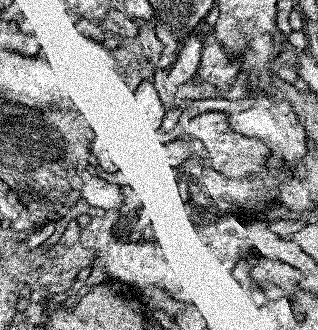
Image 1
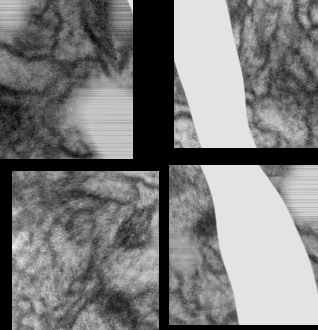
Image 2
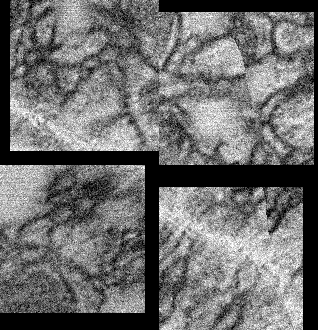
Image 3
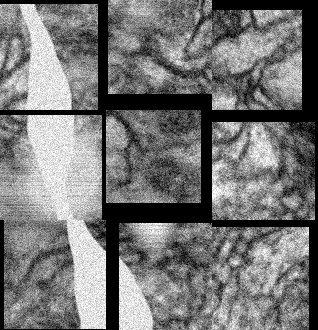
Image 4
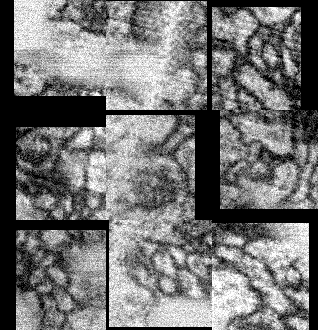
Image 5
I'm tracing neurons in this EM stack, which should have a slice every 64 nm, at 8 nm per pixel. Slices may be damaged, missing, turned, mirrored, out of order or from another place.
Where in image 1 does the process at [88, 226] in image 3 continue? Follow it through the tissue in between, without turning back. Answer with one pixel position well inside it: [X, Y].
[279, 323]

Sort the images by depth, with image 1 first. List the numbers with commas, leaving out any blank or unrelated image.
1, 2, 5, 4, 3

